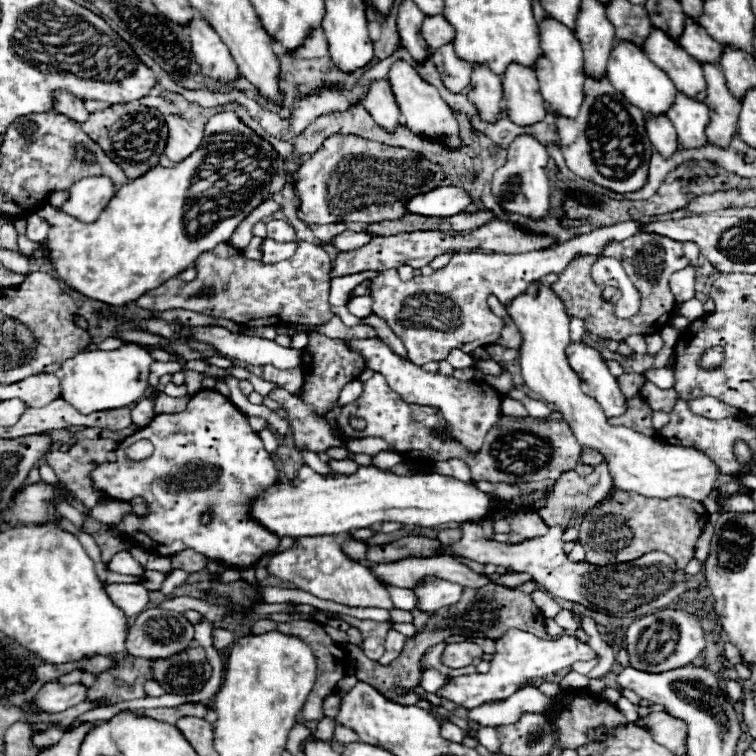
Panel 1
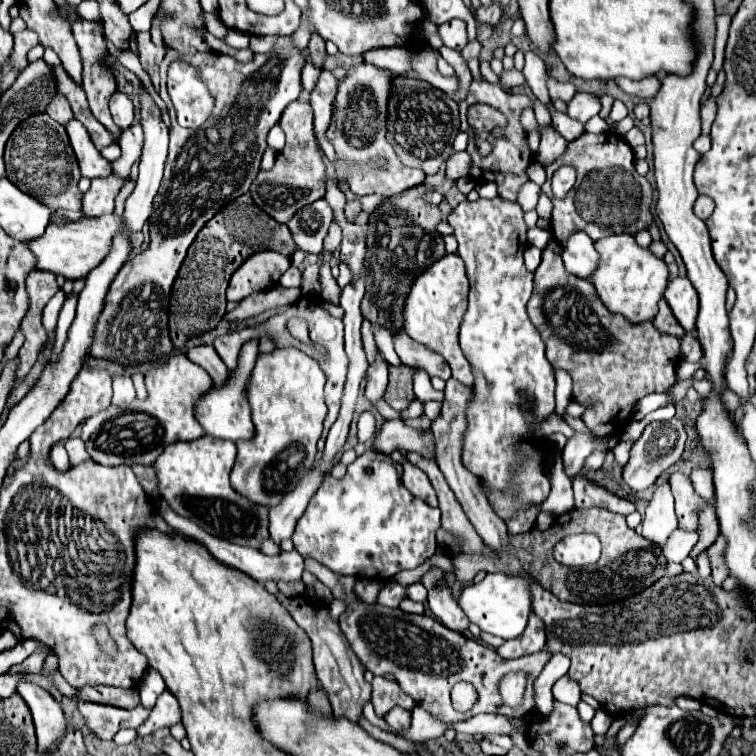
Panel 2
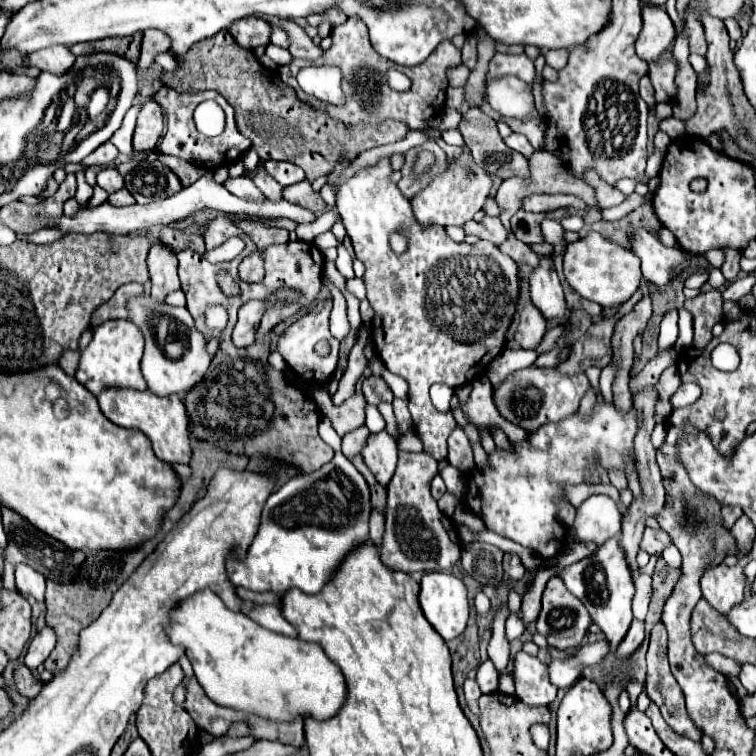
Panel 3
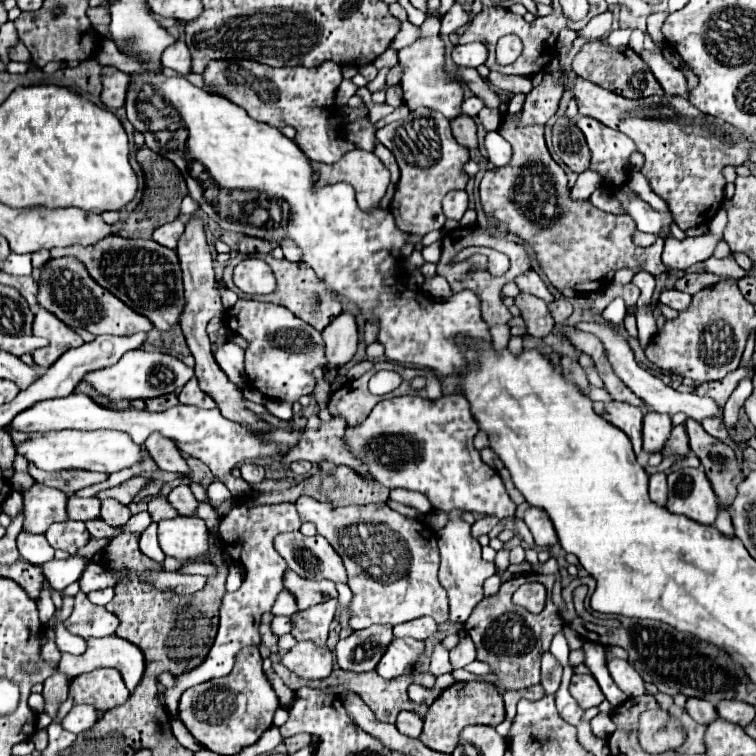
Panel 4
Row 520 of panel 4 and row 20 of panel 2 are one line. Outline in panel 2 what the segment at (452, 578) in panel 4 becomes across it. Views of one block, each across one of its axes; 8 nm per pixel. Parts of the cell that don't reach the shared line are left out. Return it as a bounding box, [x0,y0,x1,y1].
[440,20,468,50]

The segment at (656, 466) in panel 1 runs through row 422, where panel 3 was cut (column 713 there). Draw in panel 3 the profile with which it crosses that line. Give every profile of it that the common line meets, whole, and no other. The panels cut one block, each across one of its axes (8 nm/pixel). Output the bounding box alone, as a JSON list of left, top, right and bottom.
[700,562,746,616]

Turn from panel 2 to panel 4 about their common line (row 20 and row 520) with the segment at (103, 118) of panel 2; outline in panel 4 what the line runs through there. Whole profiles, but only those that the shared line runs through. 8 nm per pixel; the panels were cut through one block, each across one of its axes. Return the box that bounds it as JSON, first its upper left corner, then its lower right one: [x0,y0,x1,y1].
[68,498,100,522]

